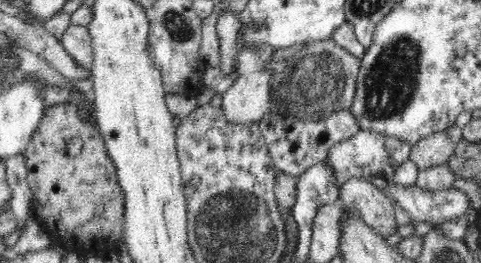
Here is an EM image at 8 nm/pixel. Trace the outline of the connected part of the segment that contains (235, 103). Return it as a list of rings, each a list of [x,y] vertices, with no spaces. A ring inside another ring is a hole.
[[[260,49],[260,51],[240,51],[240,65],[237,73],[240,73],[238,81],[234,83],[222,95],[222,112],[224,118],[230,123],[246,124],[251,122],[261,123],[267,114],[273,114],[273,83],[272,73],[264,71],[264,65],[272,59],[272,49]]]

